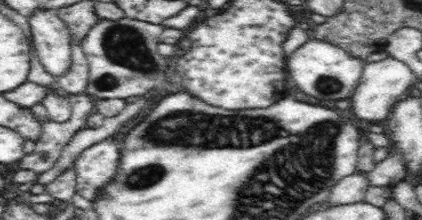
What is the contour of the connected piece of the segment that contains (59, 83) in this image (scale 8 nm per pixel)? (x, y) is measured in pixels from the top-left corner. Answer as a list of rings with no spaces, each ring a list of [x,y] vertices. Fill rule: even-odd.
[[[72,39],[71,51],[71,66],[70,69],[62,74],[62,77],[57,77],[54,85],[68,96],[77,99],[81,96],[86,96],[85,89],[88,87],[89,81],[89,63],[80,44]]]

